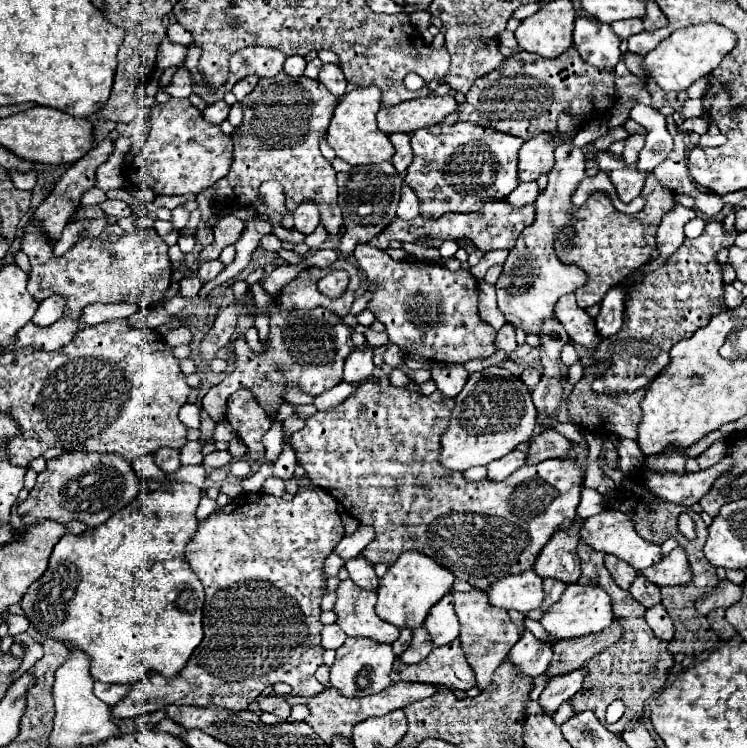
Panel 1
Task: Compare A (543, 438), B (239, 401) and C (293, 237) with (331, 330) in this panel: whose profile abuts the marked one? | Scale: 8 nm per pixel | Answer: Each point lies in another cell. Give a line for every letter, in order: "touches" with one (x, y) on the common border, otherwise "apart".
A: apart
B: touches (253, 396)
C: apart

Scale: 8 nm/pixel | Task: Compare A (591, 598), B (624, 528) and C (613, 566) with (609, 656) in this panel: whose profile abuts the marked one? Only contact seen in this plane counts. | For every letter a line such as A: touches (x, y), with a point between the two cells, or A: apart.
A: touches (607, 594)
B: touches (592, 548)
C: touches (611, 576)

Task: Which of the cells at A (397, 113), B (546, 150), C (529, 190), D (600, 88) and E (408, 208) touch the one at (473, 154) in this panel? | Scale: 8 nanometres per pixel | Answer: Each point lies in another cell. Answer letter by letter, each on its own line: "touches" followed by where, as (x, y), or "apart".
A: touches (425, 126)
B: touches (518, 162)
C: touches (513, 191)
D: touches (493, 128)
E: touches (416, 195)

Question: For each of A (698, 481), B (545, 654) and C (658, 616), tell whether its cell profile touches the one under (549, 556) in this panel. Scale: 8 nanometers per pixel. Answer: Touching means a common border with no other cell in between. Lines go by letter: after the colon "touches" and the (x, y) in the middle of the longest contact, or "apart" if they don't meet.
A: apart
B: apart
C: apart

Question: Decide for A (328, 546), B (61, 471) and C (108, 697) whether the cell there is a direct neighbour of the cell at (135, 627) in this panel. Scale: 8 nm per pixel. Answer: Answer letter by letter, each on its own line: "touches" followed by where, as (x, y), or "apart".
A: touches (201, 617)
B: touches (118, 510)
C: touches (112, 683)

